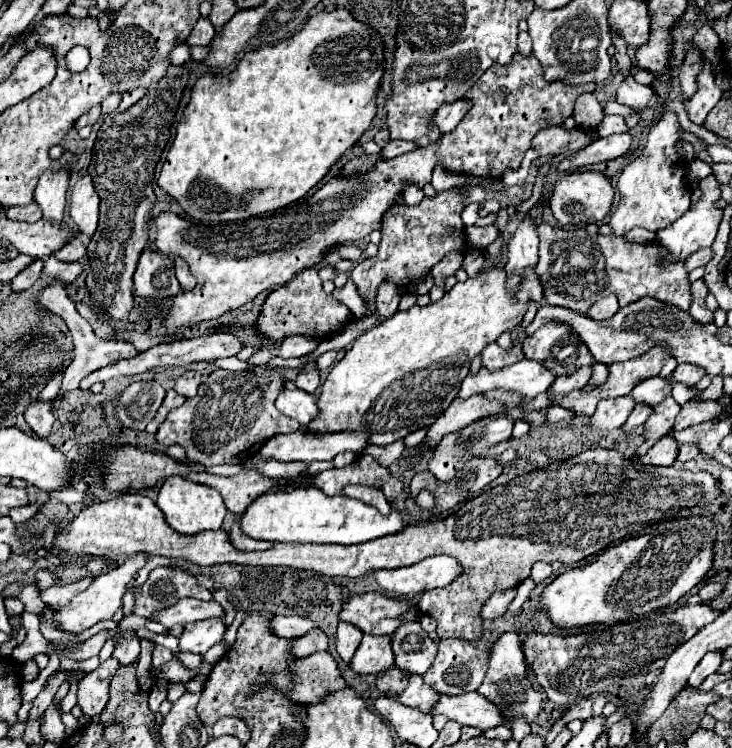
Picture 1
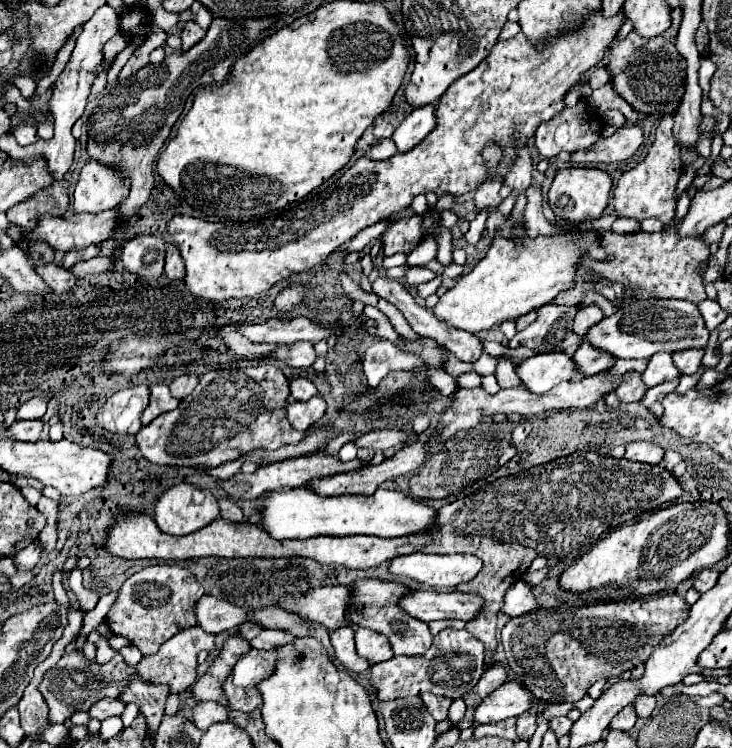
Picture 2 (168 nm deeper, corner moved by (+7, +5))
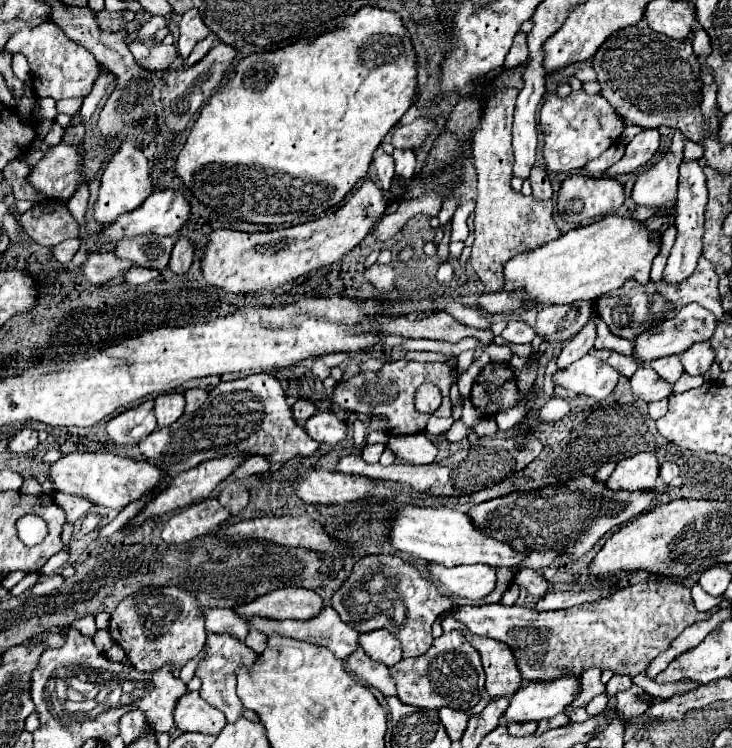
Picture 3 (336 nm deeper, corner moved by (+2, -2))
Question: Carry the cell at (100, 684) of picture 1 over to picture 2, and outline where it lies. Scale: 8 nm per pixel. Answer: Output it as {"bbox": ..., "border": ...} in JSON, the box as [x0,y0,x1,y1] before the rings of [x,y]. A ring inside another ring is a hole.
{"bbox":[89,699,125,721],"border":[[[101,699],[89,707],[89,715],[101,721],[111,715],[119,715],[123,711],[123,707],[125,707],[125,703],[121,703],[117,699]]]}

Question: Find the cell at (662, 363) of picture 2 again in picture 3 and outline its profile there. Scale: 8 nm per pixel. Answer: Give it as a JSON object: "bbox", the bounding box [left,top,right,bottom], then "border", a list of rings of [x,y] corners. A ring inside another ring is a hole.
{"bbox":[650,354,684,384],"border":[[[674,354],[674,356],[664,356],[664,358],[658,358],[658,360],[652,360],[652,362],[650,362],[650,368],[654,368],[664,380],[670,380],[672,384],[674,384],[674,382],[682,376],[682,372],[684,372],[678,354]]]}

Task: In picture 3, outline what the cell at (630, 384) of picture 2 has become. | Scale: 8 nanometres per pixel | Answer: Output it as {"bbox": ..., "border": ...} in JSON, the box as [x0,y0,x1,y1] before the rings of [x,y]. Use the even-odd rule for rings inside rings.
{"bbox":[630,366,672,402],"border":[[[650,366],[640,368],[632,378],[630,378],[634,394],[638,394],[644,402],[654,402],[668,398],[672,394],[672,384],[660,378]]]}

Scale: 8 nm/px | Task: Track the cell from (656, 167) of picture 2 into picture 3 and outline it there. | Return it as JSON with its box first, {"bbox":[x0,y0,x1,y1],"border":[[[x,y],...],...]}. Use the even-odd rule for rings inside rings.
{"bbox":[632,132,684,216],"border":[[[676,132],[676,152],[672,138],[670,152],[636,180],[632,198],[638,206],[658,206],[656,216],[660,216],[660,210],[668,210],[674,206],[682,150],[684,150],[684,138],[680,136],[680,132]]]}

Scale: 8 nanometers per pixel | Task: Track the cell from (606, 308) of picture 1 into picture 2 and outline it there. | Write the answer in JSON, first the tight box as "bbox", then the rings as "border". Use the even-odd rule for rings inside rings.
{"bbox":[573,305,603,337],"border":[[[587,305],[587,307],[583,307],[583,309],[577,311],[575,321],[573,321],[573,331],[575,331],[579,337],[583,337],[583,335],[585,335],[585,329],[589,329],[589,325],[595,325],[595,323],[601,321],[601,319],[603,319],[601,307],[597,307],[597,305]]]}

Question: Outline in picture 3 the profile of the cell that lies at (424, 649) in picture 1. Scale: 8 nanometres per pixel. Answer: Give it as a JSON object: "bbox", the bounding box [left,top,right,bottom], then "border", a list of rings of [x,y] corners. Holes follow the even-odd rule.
{"bbox":[330,554,454,658],"border":[[[380,554],[380,556],[366,556],[366,558],[358,560],[354,564],[348,580],[330,598],[330,604],[340,614],[340,618],[360,634],[372,632],[378,628],[390,630],[402,642],[404,658],[410,658],[410,656],[420,656],[422,652],[426,652],[426,648],[430,648],[432,622],[442,614],[442,604],[454,604],[454,600],[448,598],[440,588],[436,588],[434,582],[424,578],[406,558]]]}

